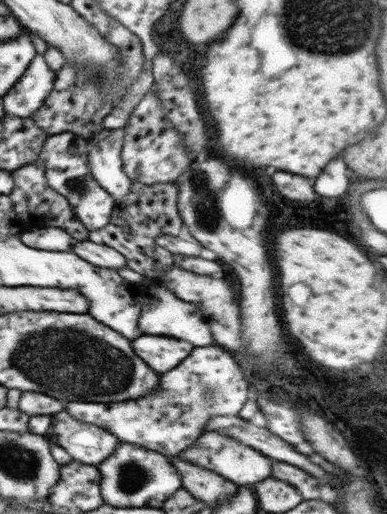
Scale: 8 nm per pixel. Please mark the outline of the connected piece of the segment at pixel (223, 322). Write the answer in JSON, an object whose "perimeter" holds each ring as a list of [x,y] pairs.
{"perimeter":[[[174,264],[172,268],[166,269],[158,283],[165,286],[167,290],[171,290],[177,298],[201,306],[203,316],[207,320],[213,316],[213,322],[209,322],[209,326],[211,326],[211,332],[215,334],[217,342],[223,348],[243,352],[243,348],[246,348],[246,346],[239,342],[239,338],[242,338],[242,336],[239,336],[239,334],[242,334],[242,332],[239,332],[242,329],[242,322],[239,320],[239,304],[237,304],[237,294],[233,290],[233,286],[229,284],[229,280],[209,278],[209,276],[201,276],[194,272],[191,274],[188,270],[183,270]]]}

